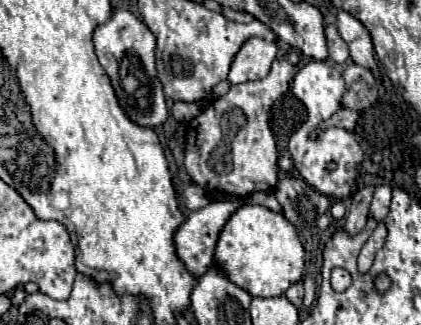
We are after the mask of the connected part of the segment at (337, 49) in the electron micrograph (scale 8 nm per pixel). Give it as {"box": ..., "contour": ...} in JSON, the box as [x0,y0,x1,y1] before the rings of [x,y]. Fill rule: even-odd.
{"box":[325,25,349,65],"contour":[[[325,25],[325,37],[327,37],[327,47],[329,47],[329,57],[339,65],[345,63],[349,59],[349,49],[347,49],[347,43],[337,33],[335,25]]]}

